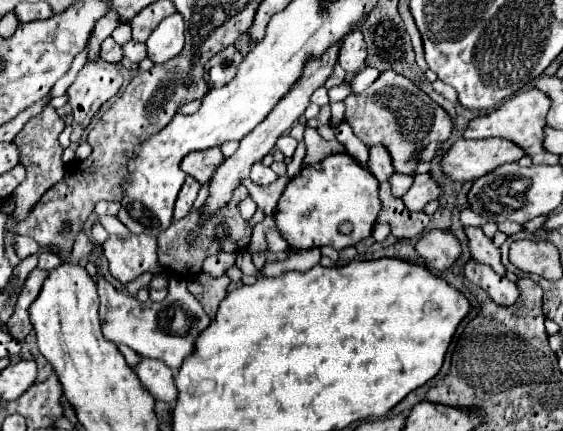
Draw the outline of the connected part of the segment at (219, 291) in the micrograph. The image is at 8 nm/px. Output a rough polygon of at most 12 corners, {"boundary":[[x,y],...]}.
{"boundary":[[205,272],[187,280],[209,318],[227,296],[229,276]]}

